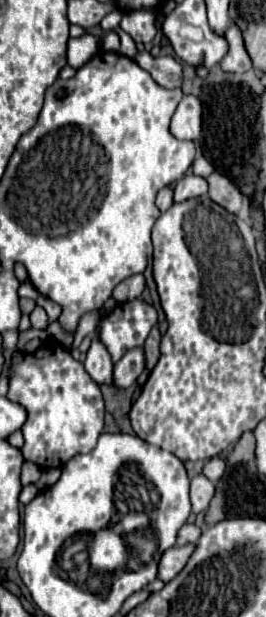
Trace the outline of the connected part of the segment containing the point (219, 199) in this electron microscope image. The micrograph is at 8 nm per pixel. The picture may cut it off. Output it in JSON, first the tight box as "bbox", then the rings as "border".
{"bbox":[207,173,243,213],"border":[[[213,173],[207,177],[207,183],[209,183],[209,197],[215,203],[219,203],[221,207],[225,207],[231,213],[239,213],[239,209],[243,205],[243,193],[227,175]]]}

